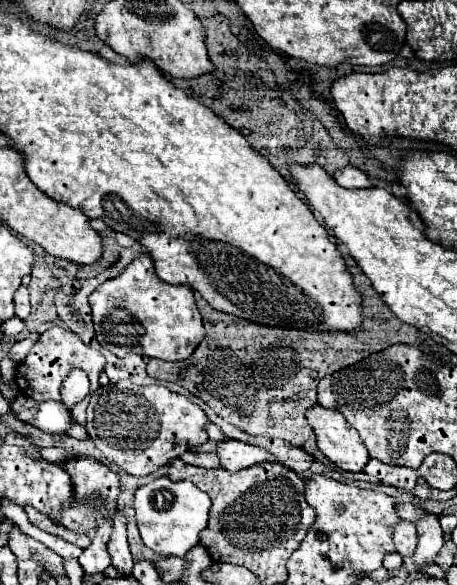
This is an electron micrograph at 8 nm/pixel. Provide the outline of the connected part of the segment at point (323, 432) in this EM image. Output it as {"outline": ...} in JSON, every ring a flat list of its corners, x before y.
{"outline":[[314,405,306,417,314,429,318,449,330,463,342,471,364,471,370,461,368,449,358,431,338,411]]}

